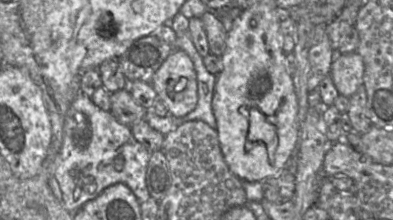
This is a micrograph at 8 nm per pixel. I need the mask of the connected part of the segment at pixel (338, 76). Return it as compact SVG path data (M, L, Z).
M357 51L334 58L330 75L340 95L351 97L363 84L365 66Z

